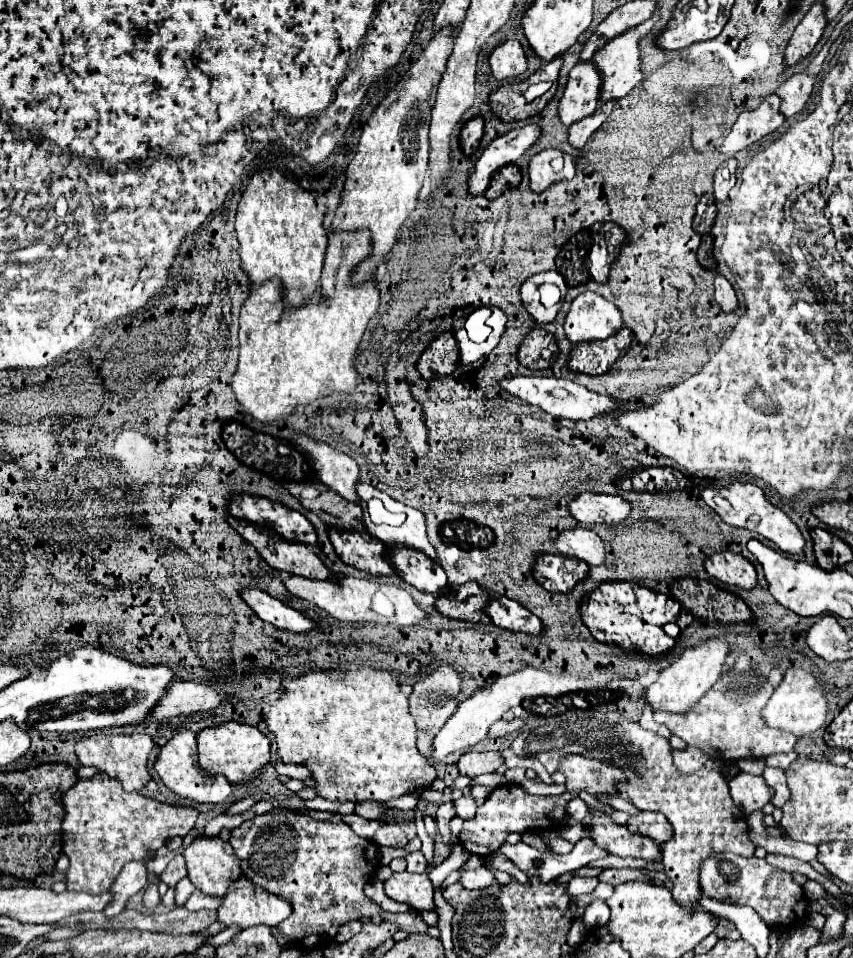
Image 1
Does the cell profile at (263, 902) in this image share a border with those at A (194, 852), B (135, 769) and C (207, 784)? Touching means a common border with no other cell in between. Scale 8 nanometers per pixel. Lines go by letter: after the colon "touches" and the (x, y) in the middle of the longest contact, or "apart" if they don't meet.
A: touches (231, 884)
B: apart
C: apart

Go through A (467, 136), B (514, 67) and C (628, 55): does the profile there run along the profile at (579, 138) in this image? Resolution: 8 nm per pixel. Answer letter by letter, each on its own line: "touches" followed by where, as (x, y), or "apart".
A: apart
B: apart
C: touches (609, 100)

